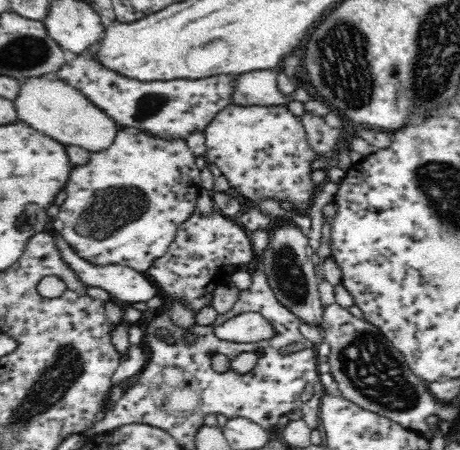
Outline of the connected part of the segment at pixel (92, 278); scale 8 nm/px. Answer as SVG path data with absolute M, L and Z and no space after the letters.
M61 233L53 235L61 250L62 258L71 266L80 280L86 285L94 285L108 291L112 297L134 304L146 303L160 295L158 287L145 273L127 266L97 266L79 258L63 240Z

